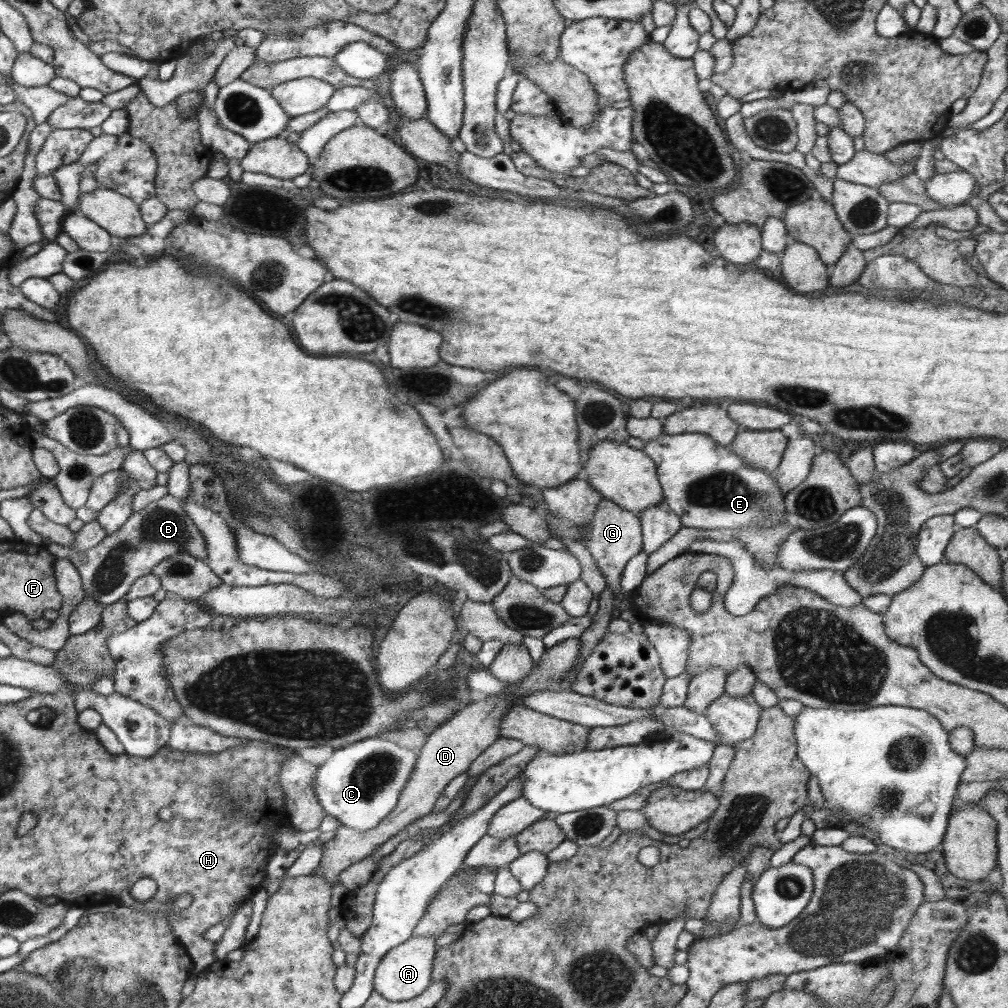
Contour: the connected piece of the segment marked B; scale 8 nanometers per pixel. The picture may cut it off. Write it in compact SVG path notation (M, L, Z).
M170 493L149 502L141 511L132 513L130 518L116 532L106 535L96 546L76 553L60 544L47 544L48 552L56 559L70 559L77 567L86 595L92 595L102 605L114 604L121 600L134 579L146 576L160 561L180 552L188 552L206 562L206 540L184 512L182 501Z

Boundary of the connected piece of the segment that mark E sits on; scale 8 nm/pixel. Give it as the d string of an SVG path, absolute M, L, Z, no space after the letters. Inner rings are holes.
M662 433L656 440L646 441L643 451L656 463L656 472L666 504L679 516L684 527L703 529L758 528L770 530L787 520L784 491L778 487L774 476L764 469L748 465L730 446L722 445L710 435L700 433Z

